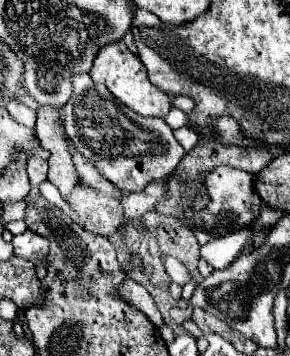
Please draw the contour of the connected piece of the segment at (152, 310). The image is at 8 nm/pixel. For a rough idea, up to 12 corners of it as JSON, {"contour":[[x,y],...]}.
{"contour":[[133,279],[121,285],[123,299],[143,311],[155,327],[163,325],[153,297]]}

